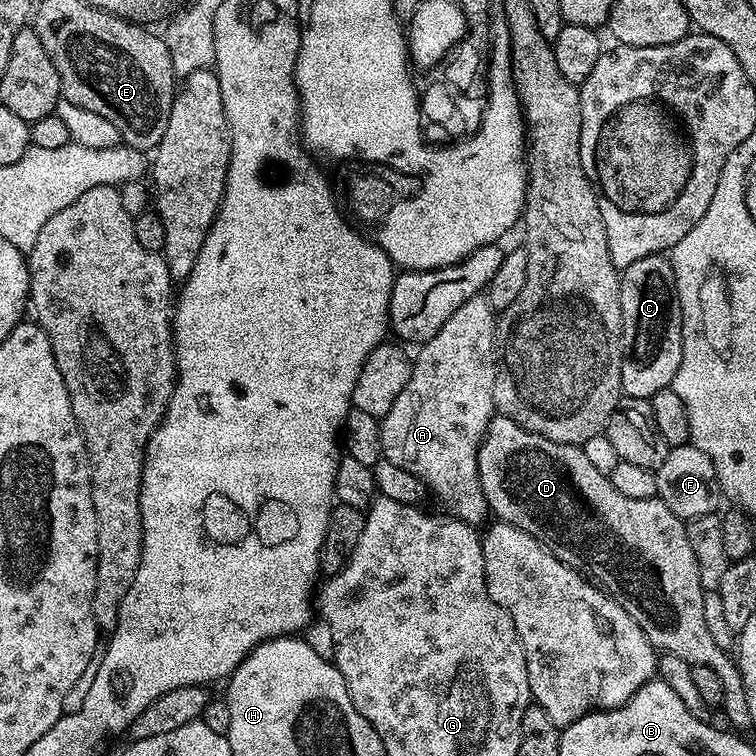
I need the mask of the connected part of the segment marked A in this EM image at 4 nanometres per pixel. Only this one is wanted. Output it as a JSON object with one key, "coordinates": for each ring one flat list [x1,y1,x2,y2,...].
{"coordinates":[[487,295,462,302,446,326,419,345,420,353,412,360,410,382,390,406,390,414,379,420,370,414,349,411,342,429,347,455,371,469,383,457,394,466,402,466,402,470,410,470,431,495,436,495,447,515,480,526,490,516,480,489,478,450,496,412,497,340,498,316]]}

